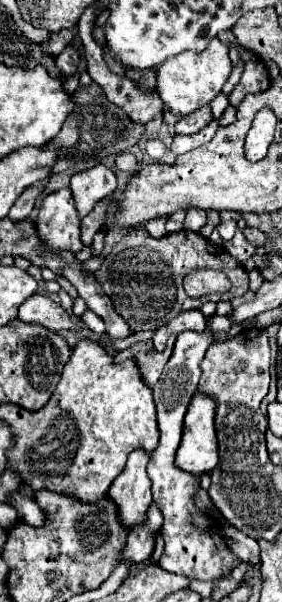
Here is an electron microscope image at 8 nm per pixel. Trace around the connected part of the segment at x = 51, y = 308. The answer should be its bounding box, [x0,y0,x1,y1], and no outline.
[18,294,76,332]

